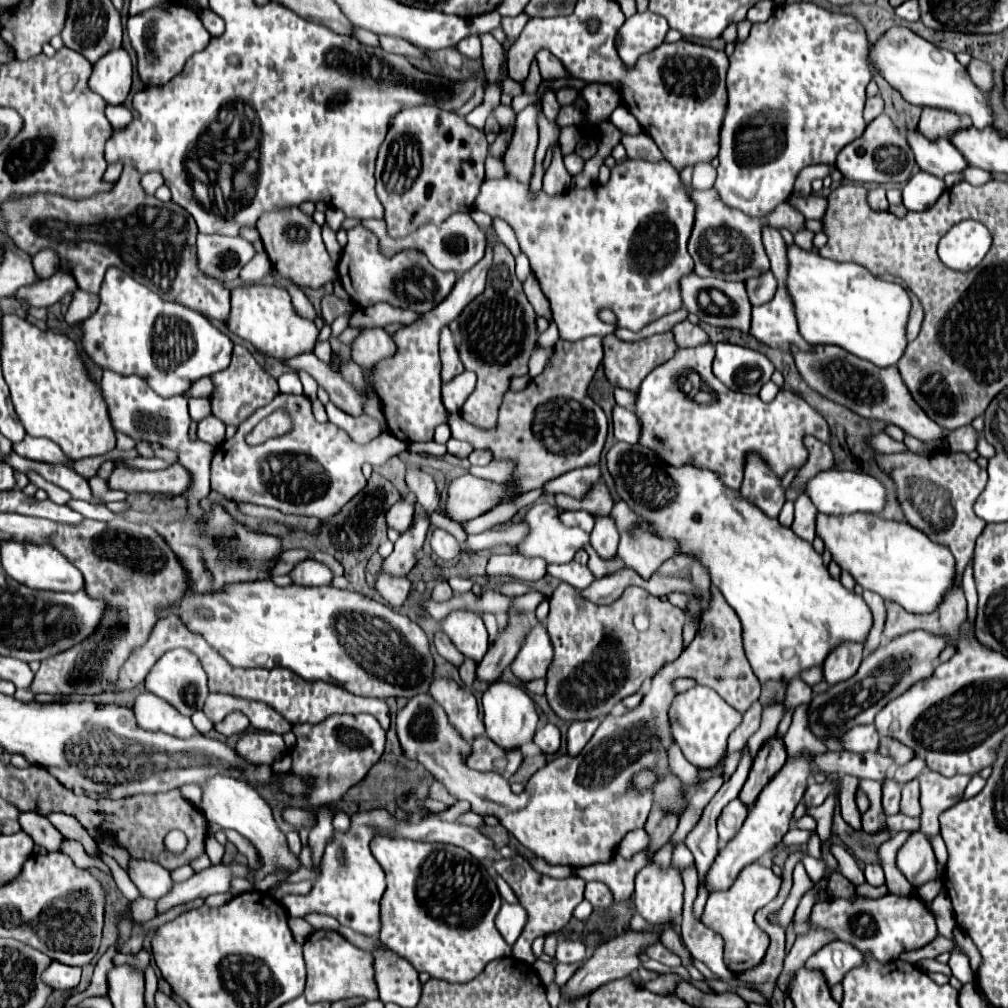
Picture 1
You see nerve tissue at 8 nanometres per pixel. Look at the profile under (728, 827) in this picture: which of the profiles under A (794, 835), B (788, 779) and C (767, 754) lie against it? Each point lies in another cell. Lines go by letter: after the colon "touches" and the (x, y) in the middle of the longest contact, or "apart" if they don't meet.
A: apart
B: touches (738, 828)
C: touches (742, 802)

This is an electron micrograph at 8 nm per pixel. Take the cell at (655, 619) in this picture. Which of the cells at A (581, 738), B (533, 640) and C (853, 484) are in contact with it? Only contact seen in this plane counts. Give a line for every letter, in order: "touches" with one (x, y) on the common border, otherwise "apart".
A: touches (586, 719)
B: touches (553, 650)
C: apart

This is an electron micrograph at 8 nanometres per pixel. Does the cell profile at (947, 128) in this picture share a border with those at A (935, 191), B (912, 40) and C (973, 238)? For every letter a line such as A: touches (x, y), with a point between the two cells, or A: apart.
A: apart
B: touches (949, 111)
C: apart

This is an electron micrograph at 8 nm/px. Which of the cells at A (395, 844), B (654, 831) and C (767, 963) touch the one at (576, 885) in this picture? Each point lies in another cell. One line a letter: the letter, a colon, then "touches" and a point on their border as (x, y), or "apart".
A: touches (484, 865)
B: apart
C: apart

